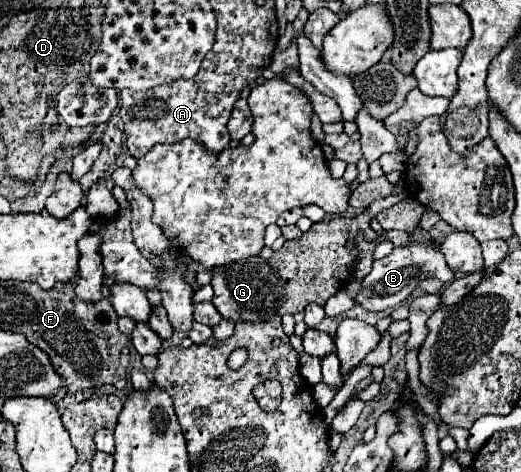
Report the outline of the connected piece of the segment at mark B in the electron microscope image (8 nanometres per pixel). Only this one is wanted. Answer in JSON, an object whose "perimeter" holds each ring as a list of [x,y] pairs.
{"perimeter":[[[429,241],[411,243],[409,247],[397,247],[397,249],[393,249],[393,253],[389,253],[387,257],[373,263],[371,273],[361,279],[361,291],[353,297],[353,301],[367,311],[375,311],[375,313],[385,311],[385,309],[395,307],[401,301],[405,301],[411,295],[411,291],[429,275],[441,279],[443,283],[453,281],[453,271],[445,263],[439,249],[435,249]]]}

